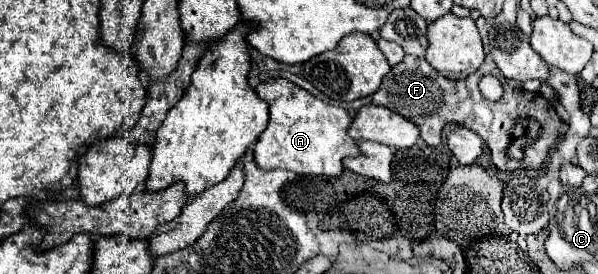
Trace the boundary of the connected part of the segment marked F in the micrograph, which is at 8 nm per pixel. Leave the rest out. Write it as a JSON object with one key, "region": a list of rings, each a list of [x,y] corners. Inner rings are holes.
{"region":[[[406,55],[382,79],[380,89],[372,95],[372,103],[388,107],[388,109],[404,115],[412,123],[416,123],[420,127],[420,131],[422,131],[422,139],[430,147],[437,147],[441,143],[442,129],[444,129],[444,125],[448,121],[456,121],[456,123],[476,131],[486,141],[486,145],[490,147],[492,163],[500,171],[540,169],[548,161],[550,149],[554,147],[558,137],[566,133],[566,125],[562,123],[562,119],[554,111],[554,107],[538,93],[530,93],[530,91],[524,91],[524,89],[510,89],[510,85],[502,77],[502,73],[498,71],[498,67],[496,67],[496,63],[494,63],[494,59],[490,55],[486,55],[484,65],[476,73],[472,73],[468,79],[460,79],[460,81],[446,79],[436,69],[432,69],[432,65],[426,59]],[[484,75],[494,75],[494,77],[498,77],[502,81],[504,95],[498,101],[488,101],[488,99],[482,97],[482,93],[478,89],[478,81]],[[448,111],[450,111],[450,119],[448,119]],[[534,115],[538,115],[540,137],[530,147],[524,149],[524,159],[512,161],[508,157],[508,153],[506,153],[508,145],[512,143],[512,129],[518,123],[518,119],[534,119]]]}

